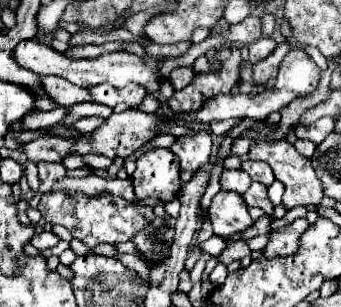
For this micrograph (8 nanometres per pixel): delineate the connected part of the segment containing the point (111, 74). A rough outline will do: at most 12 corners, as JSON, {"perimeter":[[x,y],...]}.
{"perimeter":[[22,40],[16,60],[90,88],[134,82],[160,90],[162,58],[110,52],[72,60],[46,44]]}

